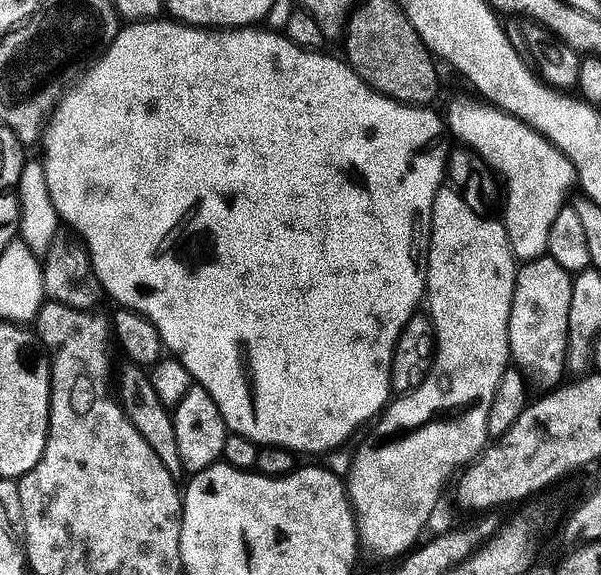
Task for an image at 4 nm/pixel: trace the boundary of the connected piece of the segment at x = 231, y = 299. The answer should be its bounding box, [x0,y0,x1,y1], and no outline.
[43,20,447,454]

